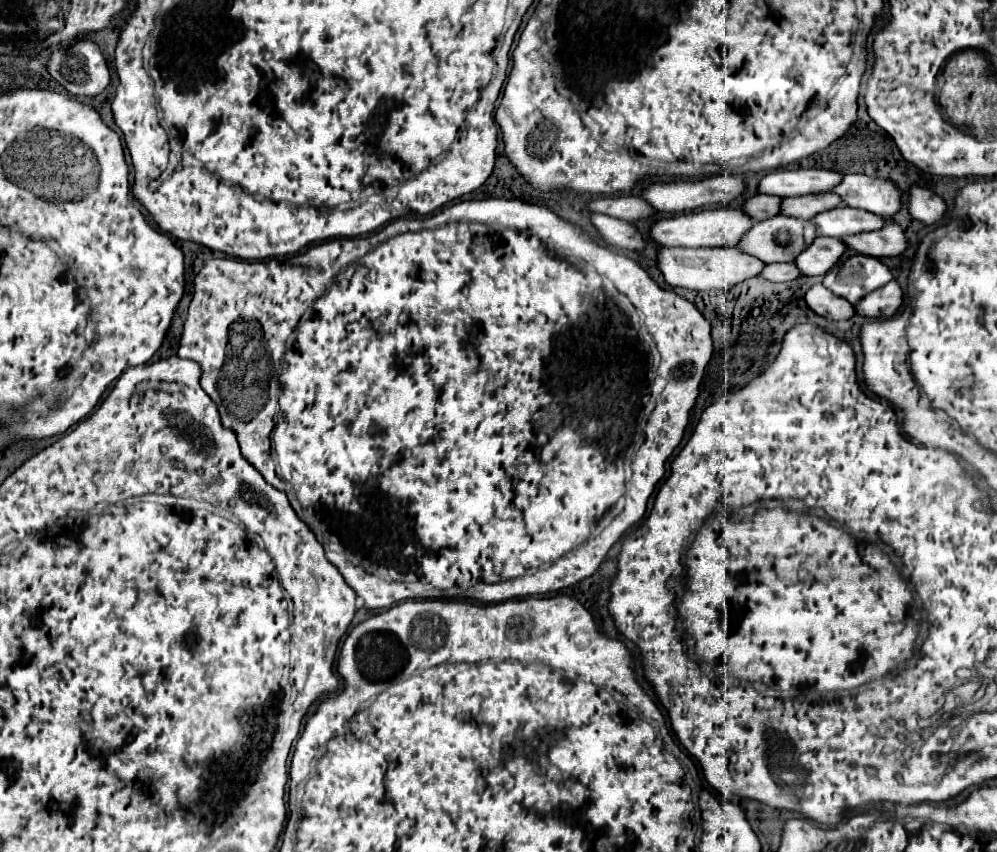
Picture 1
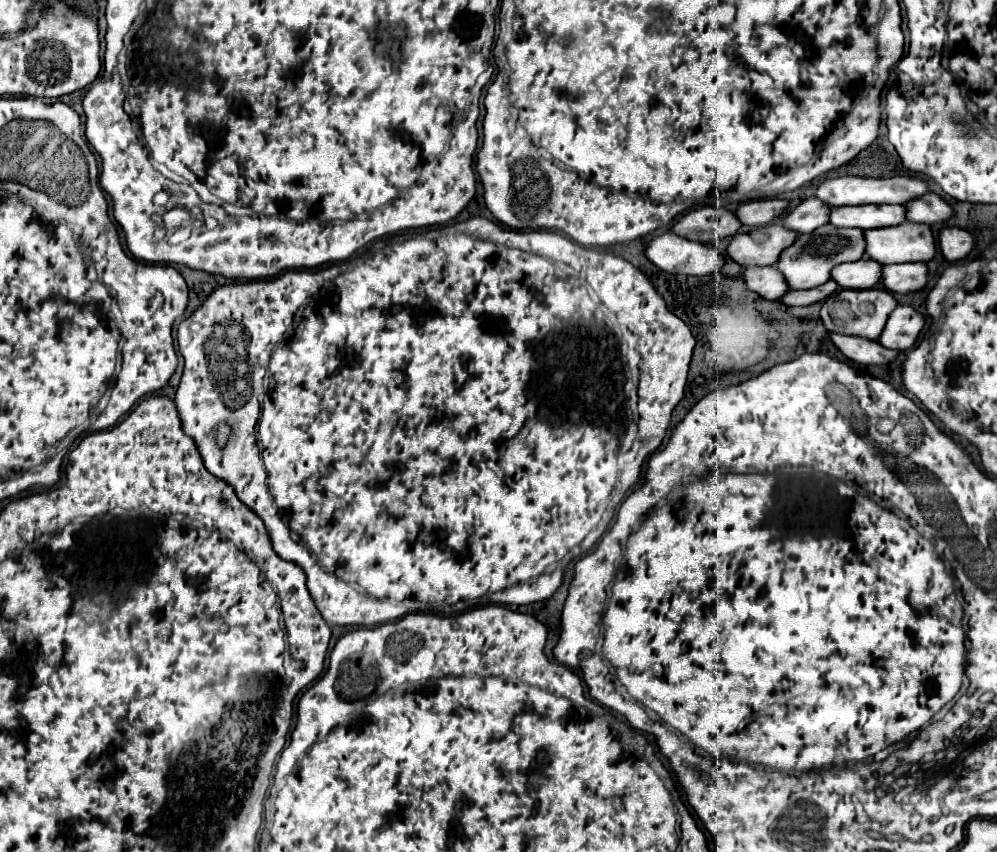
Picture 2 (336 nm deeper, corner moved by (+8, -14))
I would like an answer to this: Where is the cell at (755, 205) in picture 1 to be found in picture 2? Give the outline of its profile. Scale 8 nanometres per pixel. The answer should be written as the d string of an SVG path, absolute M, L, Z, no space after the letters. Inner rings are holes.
M806 198L798 206L794 206L782 220L782 226L794 230L798 234L806 234L816 230L818 226L828 224L828 210L830 206L822 204L818 198Z

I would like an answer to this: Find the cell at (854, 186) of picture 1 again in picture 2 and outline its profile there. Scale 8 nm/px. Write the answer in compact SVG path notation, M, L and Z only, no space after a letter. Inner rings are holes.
M934 192L912 198L904 204L906 220L916 224L938 224L946 222L952 216L952 208Z

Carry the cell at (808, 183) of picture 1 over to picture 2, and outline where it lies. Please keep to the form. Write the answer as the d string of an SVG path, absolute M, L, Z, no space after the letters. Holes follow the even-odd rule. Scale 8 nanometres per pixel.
M844 176L824 180L816 188L816 198L828 206L856 206L856 204L904 204L904 200L912 200L928 192L926 182L908 178L908 176L894 176L894 178L858 178L858 176Z

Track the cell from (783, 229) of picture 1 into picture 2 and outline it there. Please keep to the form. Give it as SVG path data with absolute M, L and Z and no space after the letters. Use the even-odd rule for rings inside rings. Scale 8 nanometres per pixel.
M820 226L812 234L800 234L792 246L788 246L776 268L786 278L792 290L816 288L830 280L830 270L842 262L854 262L864 256L864 232L860 228L836 228L836 226Z

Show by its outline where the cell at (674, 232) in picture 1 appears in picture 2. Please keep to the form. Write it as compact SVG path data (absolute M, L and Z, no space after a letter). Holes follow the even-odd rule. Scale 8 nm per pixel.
M770 224L750 232L738 232L726 246L726 256L740 266L774 266L784 248L796 240L796 232Z

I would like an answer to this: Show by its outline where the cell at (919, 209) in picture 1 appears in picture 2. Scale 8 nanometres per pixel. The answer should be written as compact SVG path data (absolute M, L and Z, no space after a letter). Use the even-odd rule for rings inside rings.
M956 226L942 228L938 234L938 242L940 242L940 250L948 262L958 262L958 260L966 258L974 246L972 236L966 230L956 228Z

